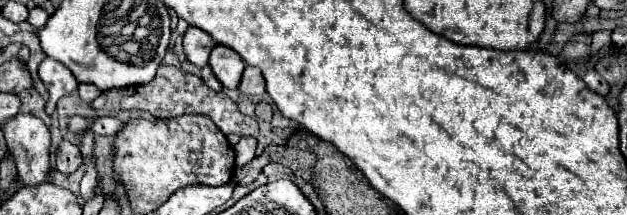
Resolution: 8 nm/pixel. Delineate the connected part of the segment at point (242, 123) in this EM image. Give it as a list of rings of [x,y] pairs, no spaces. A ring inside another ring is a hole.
[[[161,65],[155,79],[147,85],[127,87],[119,91],[103,91],[95,101],[91,101],[91,107],[97,111],[105,111],[105,113],[119,111],[119,109],[139,109],[139,111],[149,111],[157,119],[171,119],[169,115],[185,115],[185,113],[197,115],[199,113],[199,115],[207,115],[225,135],[231,135],[231,133],[253,135],[253,137],[259,135],[257,121],[243,115],[229,95],[225,95],[223,91],[209,89],[201,77],[183,73],[179,67],[175,69],[171,65]]]

